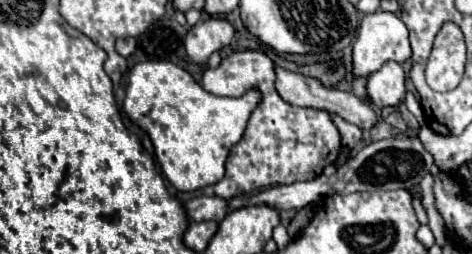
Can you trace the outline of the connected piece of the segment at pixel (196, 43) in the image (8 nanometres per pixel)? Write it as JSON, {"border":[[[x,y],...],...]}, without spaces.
{"border":[[[210,17],[208,21],[200,21],[196,27],[192,27],[186,35],[184,47],[188,57],[194,63],[208,63],[208,57],[214,51],[220,51],[222,47],[230,45],[234,37],[234,27],[226,19]]]}

